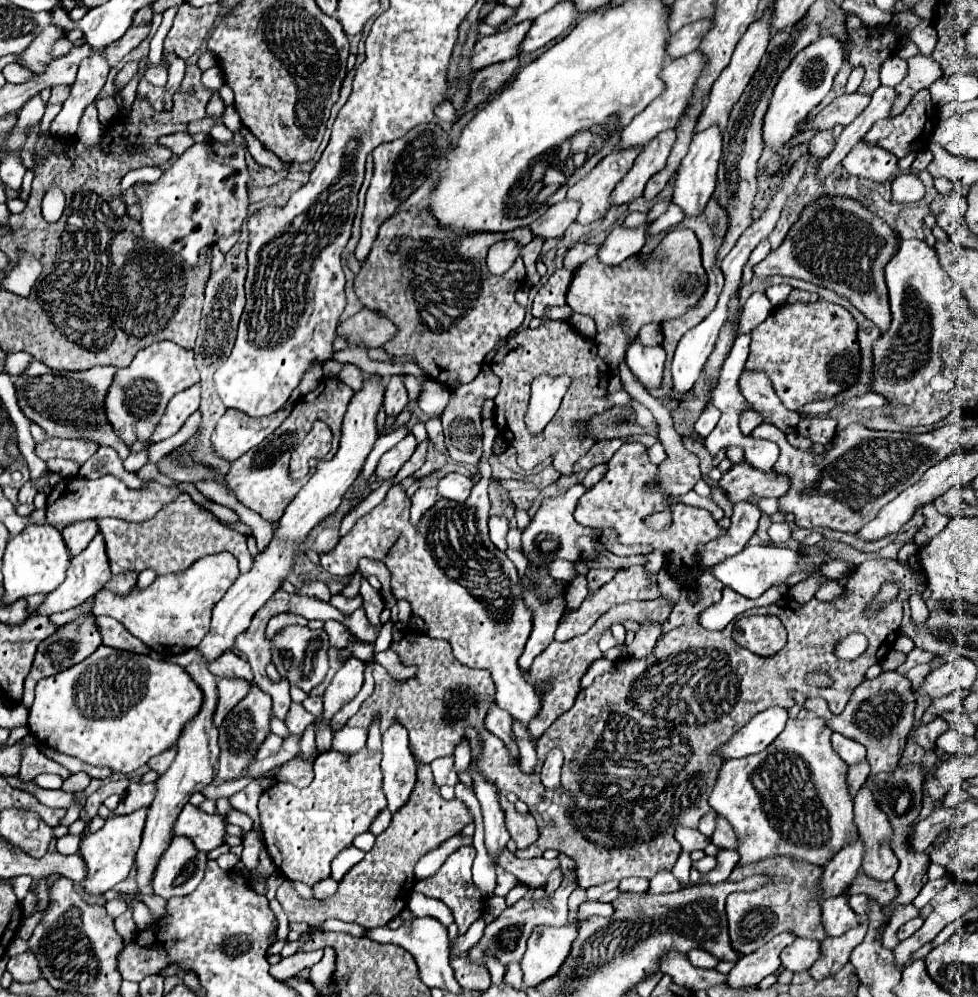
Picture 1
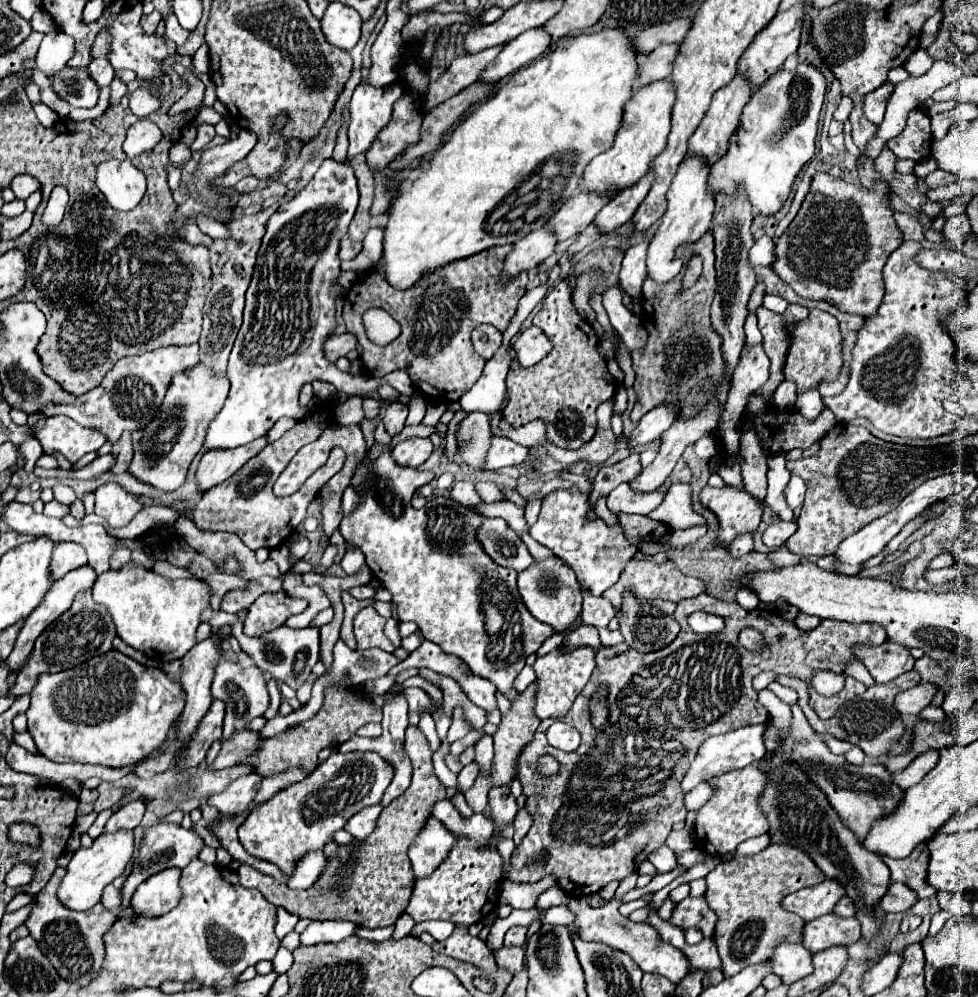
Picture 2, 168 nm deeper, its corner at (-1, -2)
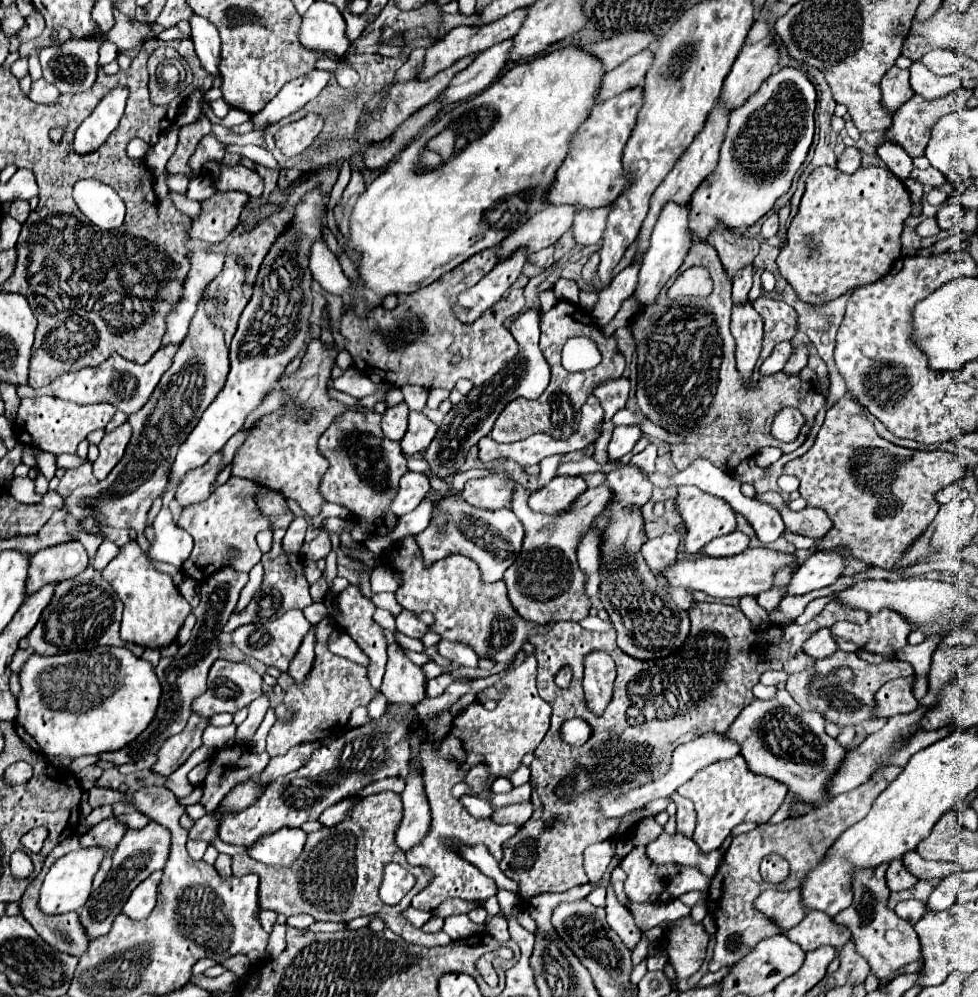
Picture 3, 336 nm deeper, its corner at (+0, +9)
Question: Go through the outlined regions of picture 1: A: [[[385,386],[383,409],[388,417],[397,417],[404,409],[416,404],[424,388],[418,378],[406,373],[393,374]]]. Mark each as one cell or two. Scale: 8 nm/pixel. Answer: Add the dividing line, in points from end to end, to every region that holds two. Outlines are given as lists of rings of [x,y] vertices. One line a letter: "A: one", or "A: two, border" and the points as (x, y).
A: two, border (406, 375), (403, 379), (403, 384), (410, 404)

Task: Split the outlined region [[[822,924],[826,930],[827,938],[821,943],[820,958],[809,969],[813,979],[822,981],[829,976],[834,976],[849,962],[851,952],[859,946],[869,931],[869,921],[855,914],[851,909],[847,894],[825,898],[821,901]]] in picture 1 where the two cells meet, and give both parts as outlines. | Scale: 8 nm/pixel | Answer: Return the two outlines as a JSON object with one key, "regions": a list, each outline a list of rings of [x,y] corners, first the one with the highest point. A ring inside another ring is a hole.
{"regions":[[[[845,893],[823,899],[821,907],[822,924],[827,937],[841,936],[861,922],[862,918],[851,909],[849,897]]],[[[862,918],[858,926],[841,936],[825,938],[821,943],[820,958],[809,969],[812,978],[822,981],[842,970],[849,962],[851,952],[866,937],[867,931],[869,931],[869,921]]]]}

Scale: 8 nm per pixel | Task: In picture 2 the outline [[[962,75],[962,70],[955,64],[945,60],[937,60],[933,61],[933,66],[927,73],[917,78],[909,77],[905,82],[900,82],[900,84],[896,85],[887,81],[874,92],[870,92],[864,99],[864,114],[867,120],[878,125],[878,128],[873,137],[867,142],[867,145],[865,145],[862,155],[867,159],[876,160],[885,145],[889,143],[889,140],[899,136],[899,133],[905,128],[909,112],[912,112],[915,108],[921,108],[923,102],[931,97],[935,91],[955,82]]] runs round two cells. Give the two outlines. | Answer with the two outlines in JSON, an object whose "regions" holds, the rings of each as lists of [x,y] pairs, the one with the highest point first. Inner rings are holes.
{"regions":[[[[937,60],[933,61],[933,66],[927,73],[920,75],[917,78],[909,77],[905,82],[896,84],[895,91],[893,91],[887,103],[884,120],[881,124],[878,124],[877,131],[875,131],[873,137],[867,142],[867,145],[865,145],[864,153],[862,155],[867,159],[876,160],[876,158],[879,157],[880,152],[885,148],[885,145],[889,143],[889,140],[899,136],[899,133],[905,128],[909,112],[912,112],[915,108],[921,108],[923,102],[931,97],[935,91],[955,82],[955,80],[958,80],[962,75],[962,70],[959,69],[958,66],[955,66],[955,64],[946,62],[945,60]]],[[[887,81],[866,96],[866,99],[864,99],[864,114],[867,120],[875,123],[875,125],[883,122],[886,106],[893,91],[895,91],[895,85]]]]}

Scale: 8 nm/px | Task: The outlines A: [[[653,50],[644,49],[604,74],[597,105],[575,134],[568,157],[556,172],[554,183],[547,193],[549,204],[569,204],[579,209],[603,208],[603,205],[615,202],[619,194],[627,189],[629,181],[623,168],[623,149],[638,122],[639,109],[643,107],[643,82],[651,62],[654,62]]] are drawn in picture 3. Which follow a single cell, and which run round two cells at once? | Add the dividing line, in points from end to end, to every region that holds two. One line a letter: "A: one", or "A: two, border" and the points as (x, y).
A: two, border (642, 86), (638, 85), (628, 88), (617, 95), (597, 102)

